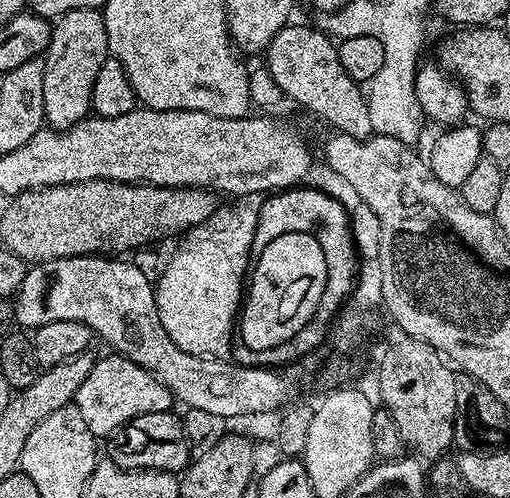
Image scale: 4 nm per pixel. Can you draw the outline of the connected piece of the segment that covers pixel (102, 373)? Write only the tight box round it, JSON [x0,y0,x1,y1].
[73,354,174,437]

